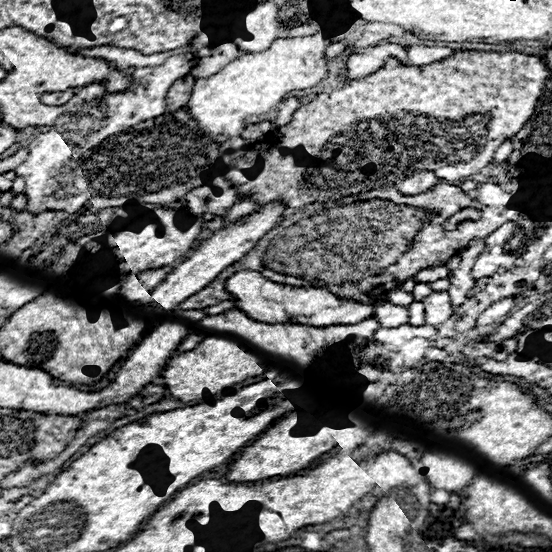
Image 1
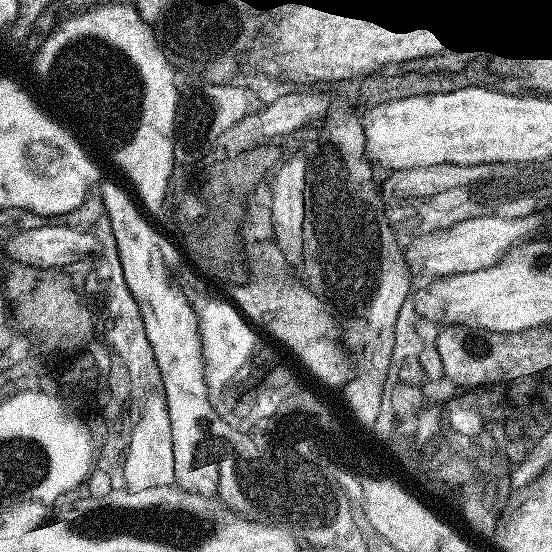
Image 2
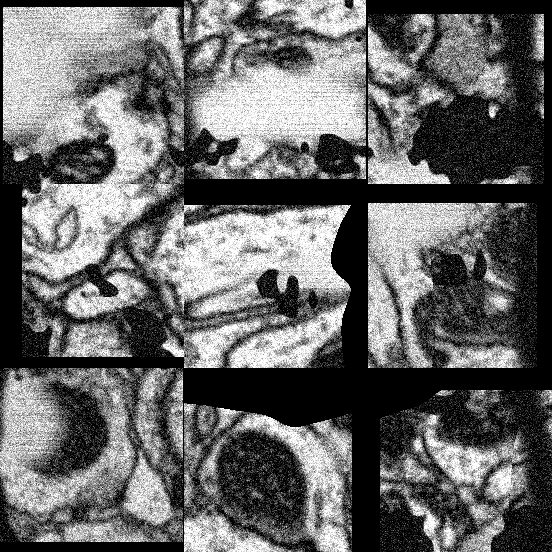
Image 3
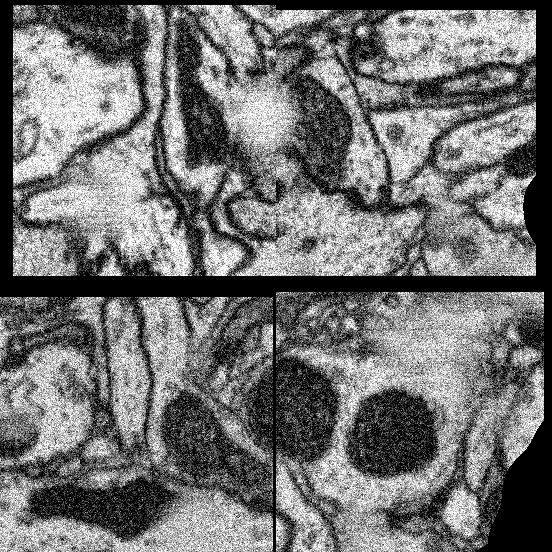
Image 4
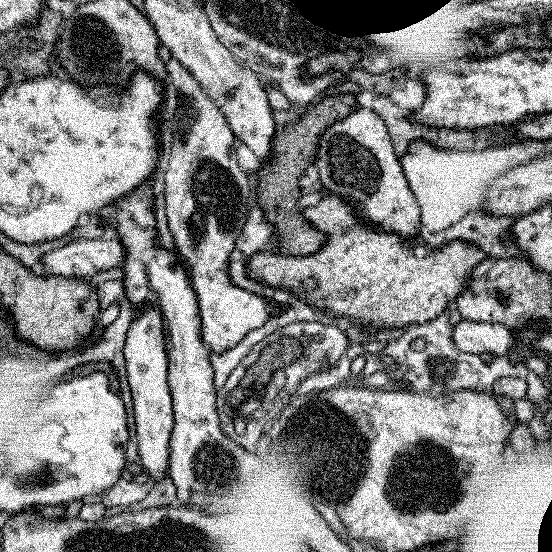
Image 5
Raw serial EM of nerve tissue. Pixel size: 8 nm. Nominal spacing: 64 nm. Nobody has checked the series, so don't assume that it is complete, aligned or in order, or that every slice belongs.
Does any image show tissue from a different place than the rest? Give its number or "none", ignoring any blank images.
1

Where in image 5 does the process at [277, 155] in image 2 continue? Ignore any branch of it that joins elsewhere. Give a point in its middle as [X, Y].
[279, 183]

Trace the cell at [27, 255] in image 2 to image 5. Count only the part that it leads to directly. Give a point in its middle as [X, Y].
[85, 258]

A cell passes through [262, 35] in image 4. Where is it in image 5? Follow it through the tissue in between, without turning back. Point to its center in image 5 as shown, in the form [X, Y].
[278, 102]

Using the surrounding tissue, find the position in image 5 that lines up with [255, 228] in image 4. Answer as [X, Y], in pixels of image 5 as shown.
[262, 285]

